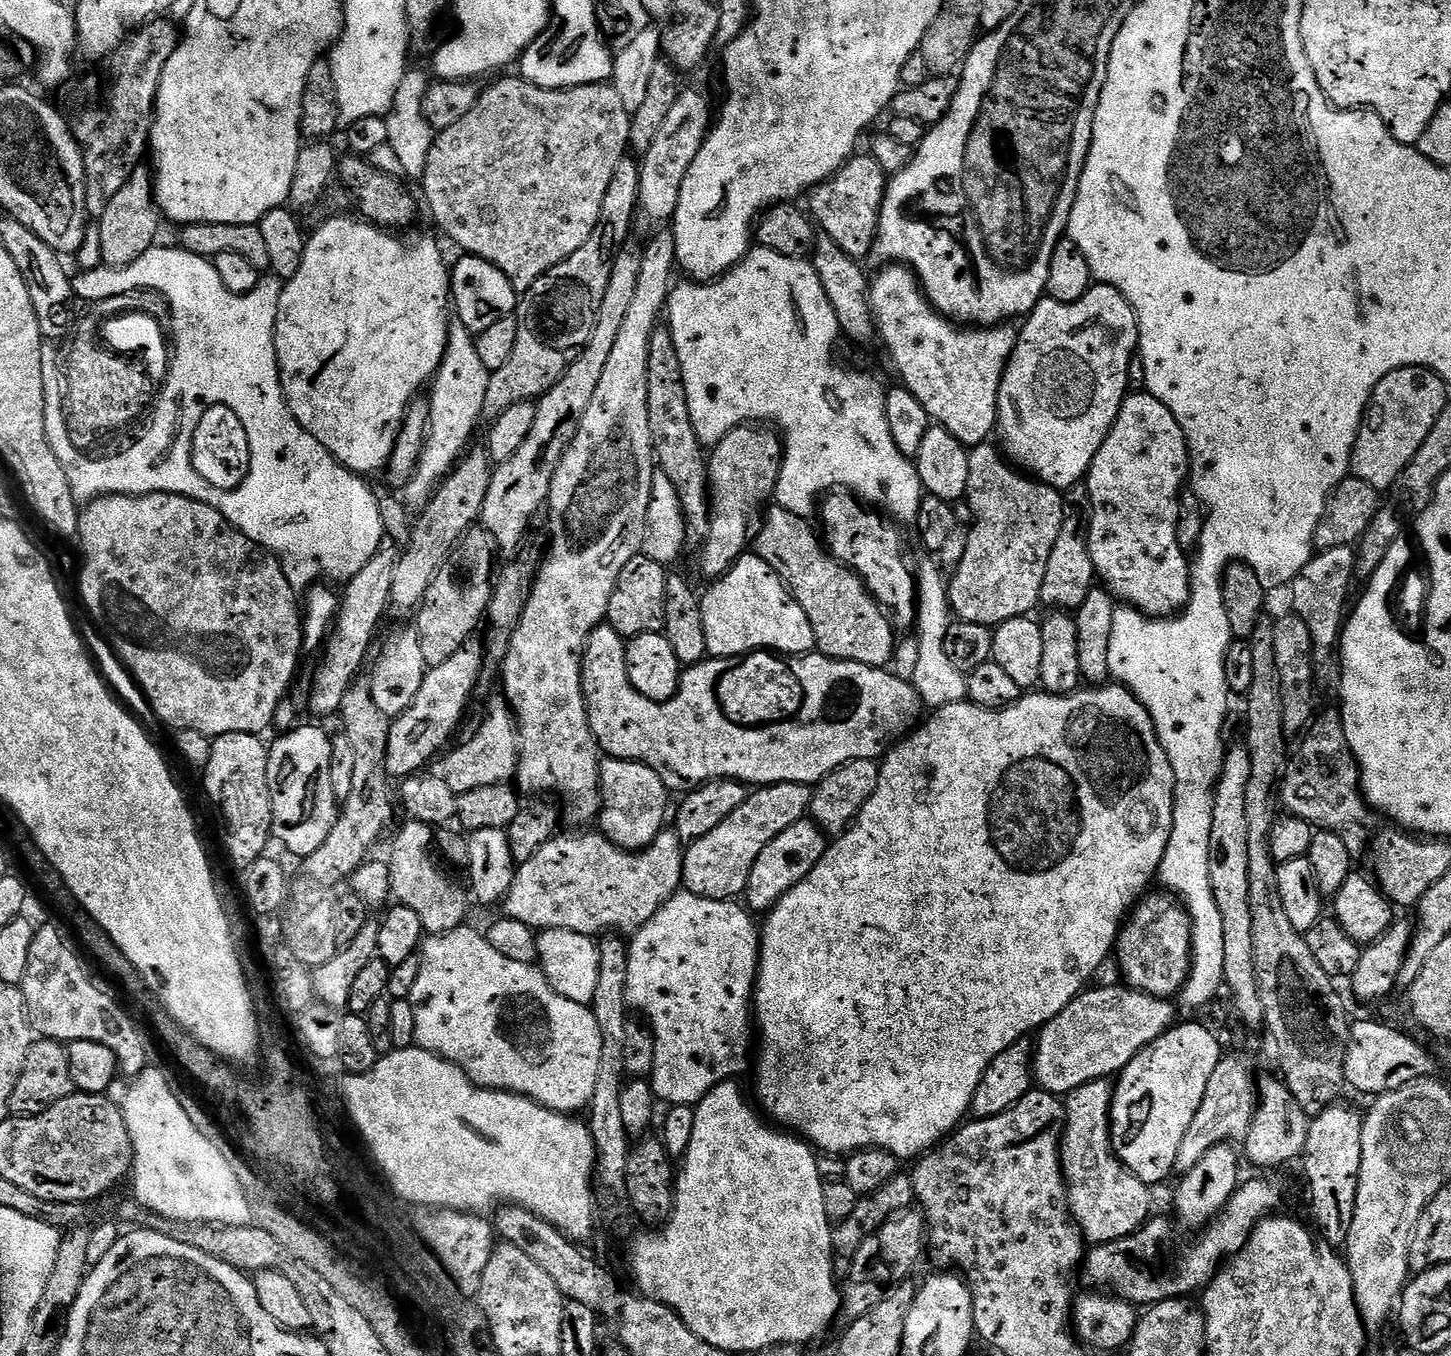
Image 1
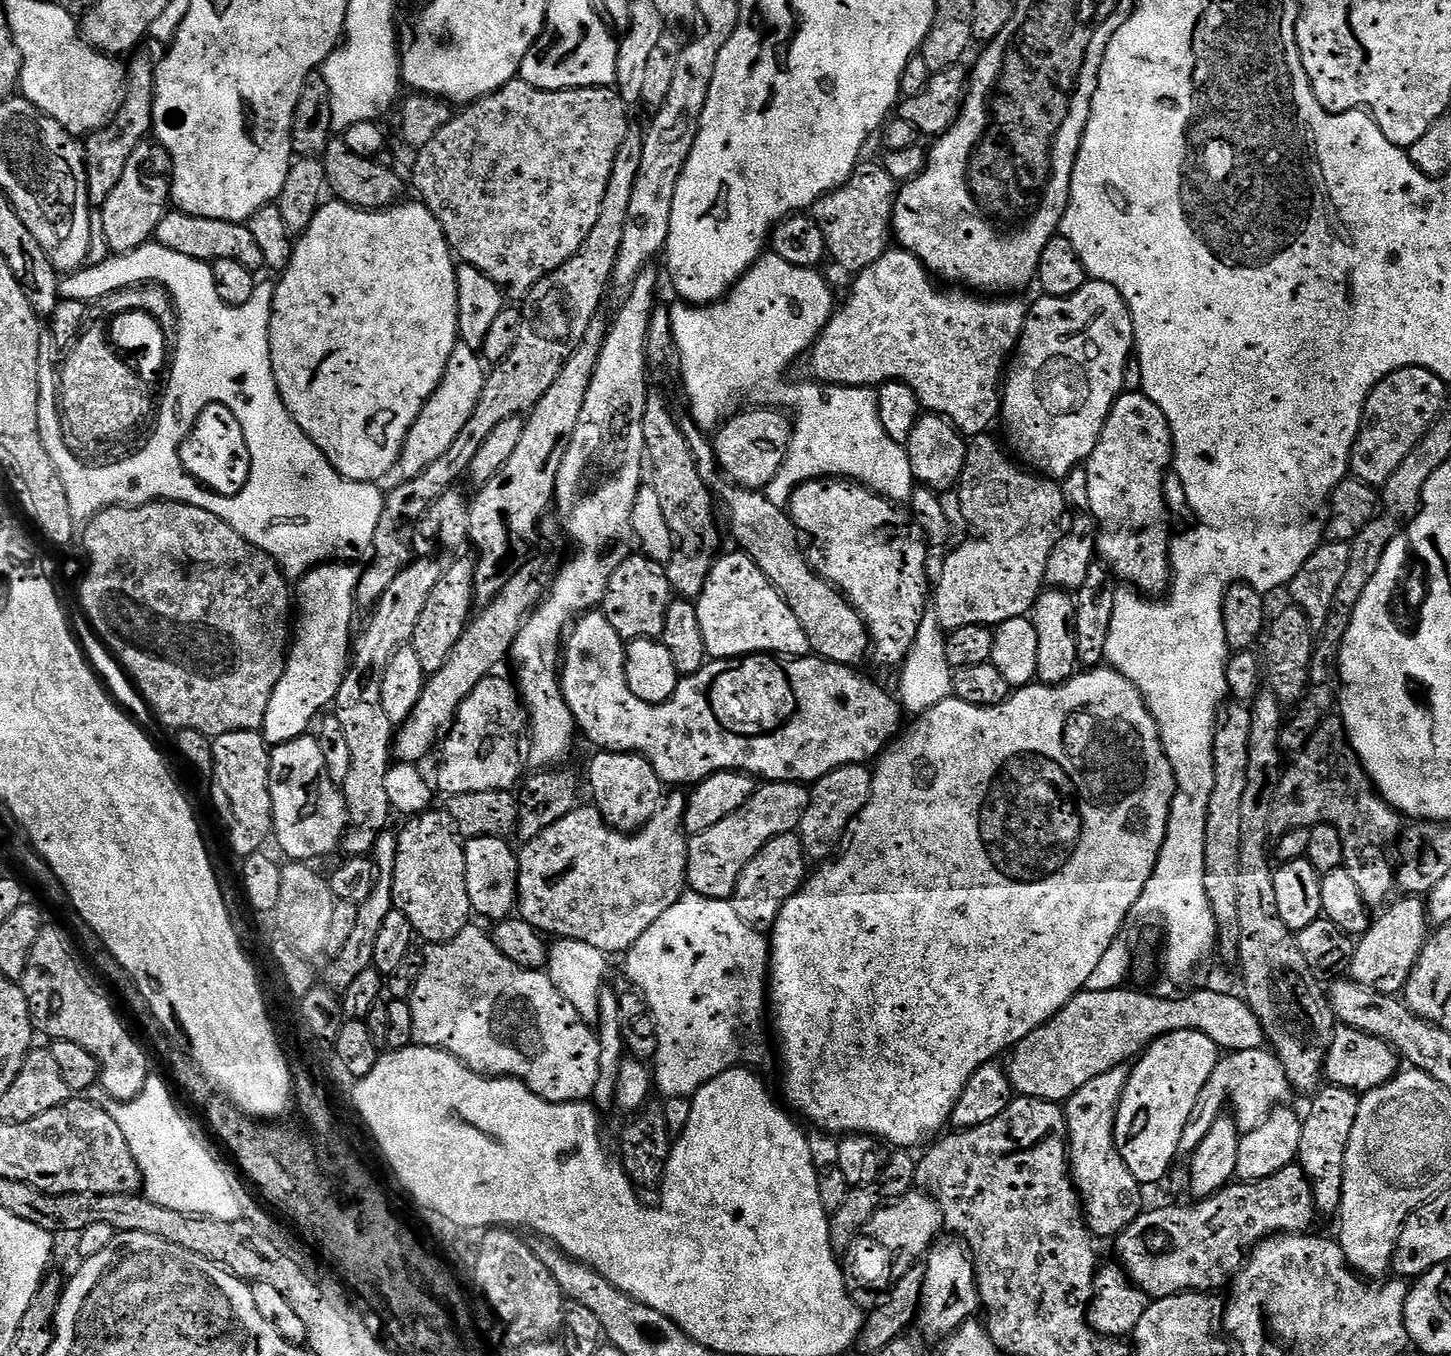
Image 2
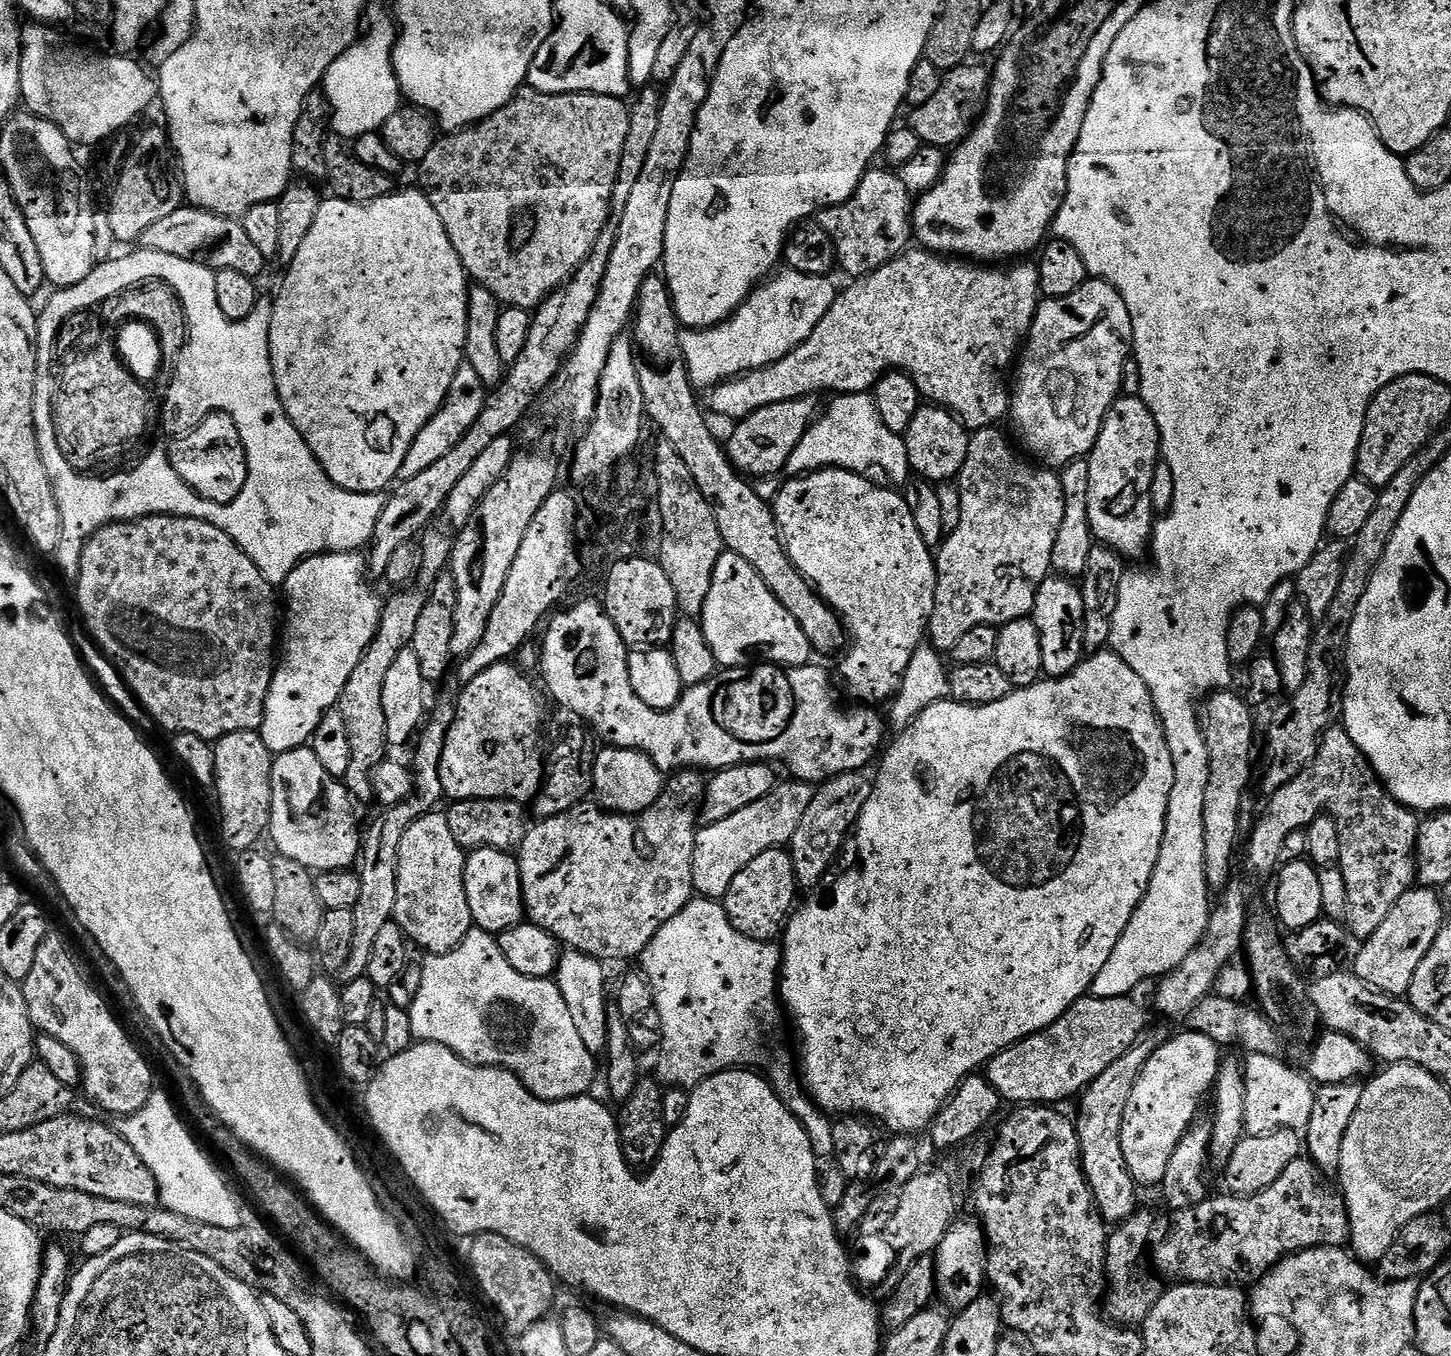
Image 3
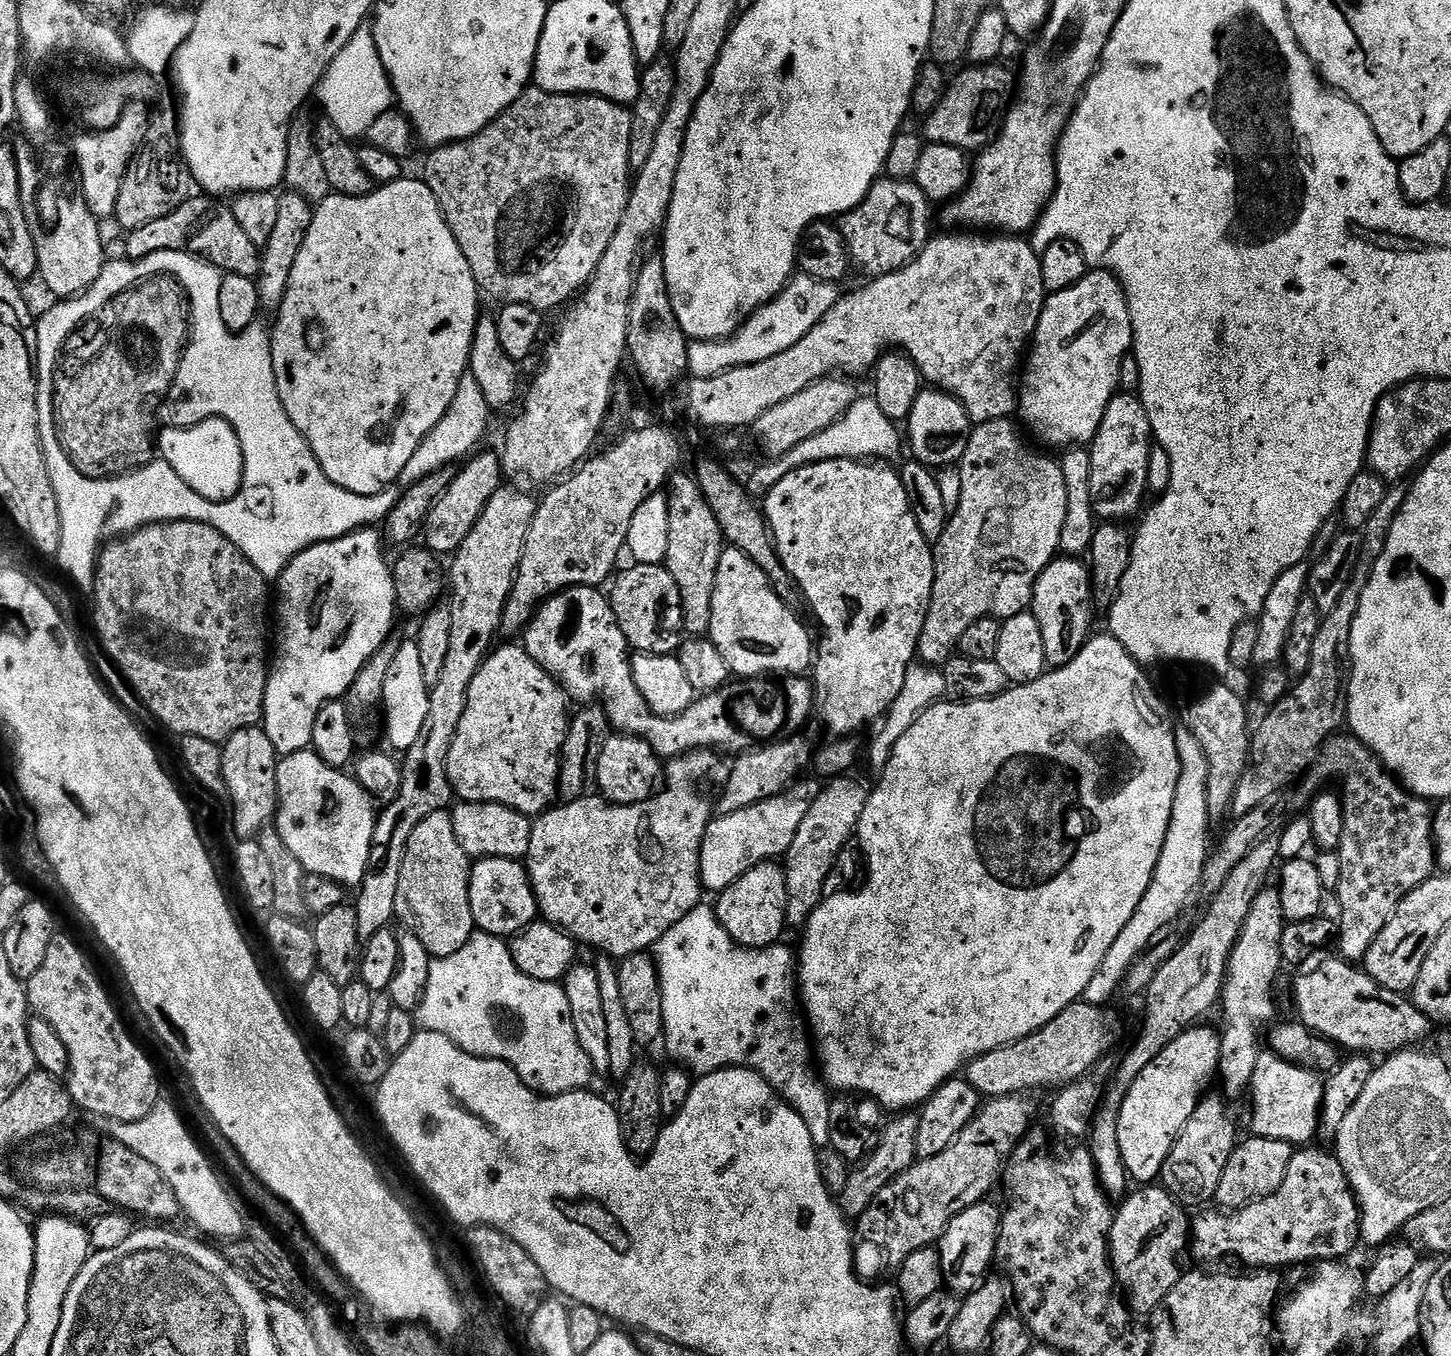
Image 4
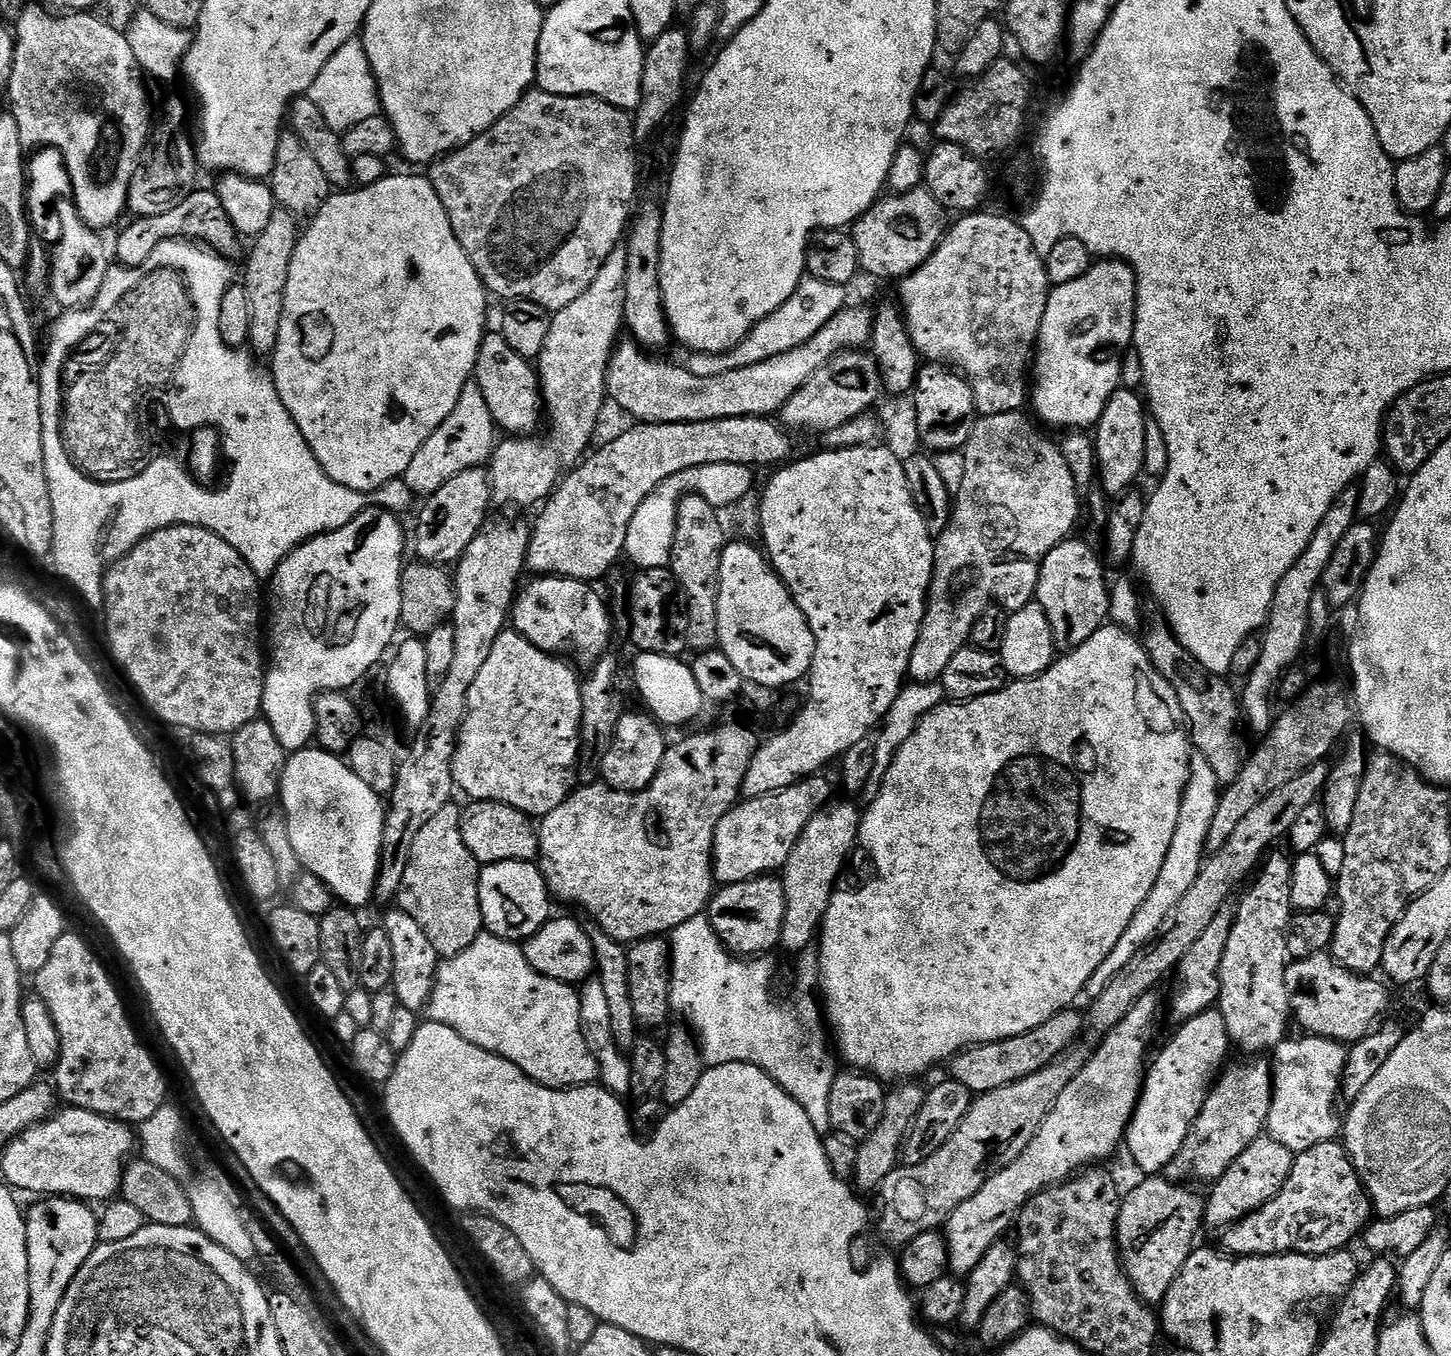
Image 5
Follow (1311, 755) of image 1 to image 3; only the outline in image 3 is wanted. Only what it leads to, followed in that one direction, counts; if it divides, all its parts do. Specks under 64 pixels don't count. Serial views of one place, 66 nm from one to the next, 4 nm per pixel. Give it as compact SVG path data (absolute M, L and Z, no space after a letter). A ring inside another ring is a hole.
M1343 726L1327 728L1314 758L1282 790L1271 793L1267 799L1268 809L1263 809L1246 840L1249 872L1260 880L1270 880L1281 865L1280 848L1286 838L1307 829L1313 819L1327 813L1336 821L1341 839L1338 867L1346 882L1348 928L1358 939L1368 939L1386 920L1398 898L1417 883L1416 843L1421 817L1388 793L1372 763L1354 746Z

